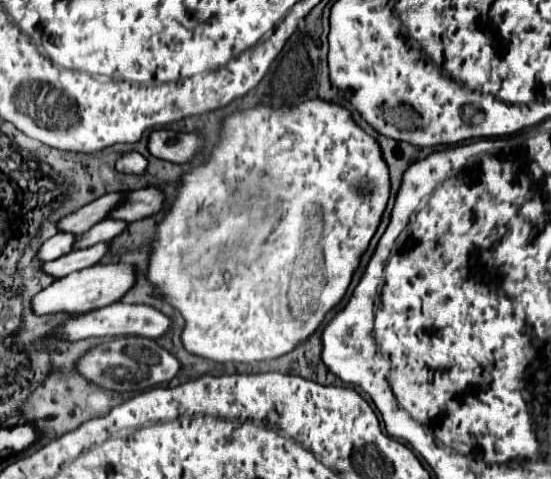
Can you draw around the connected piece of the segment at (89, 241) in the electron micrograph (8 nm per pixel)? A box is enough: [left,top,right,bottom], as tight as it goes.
[74,218,126,248]

